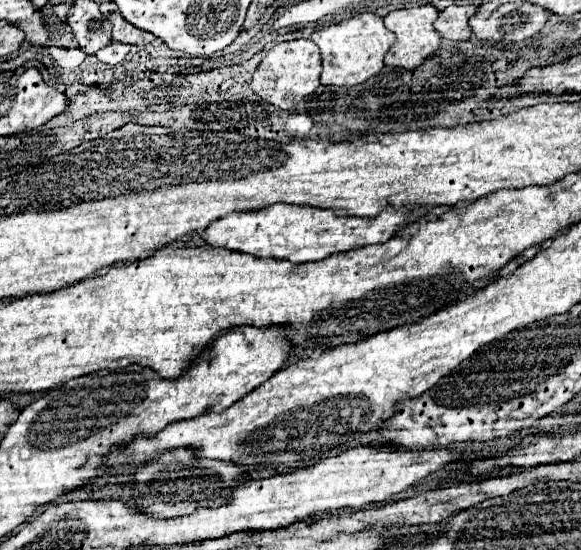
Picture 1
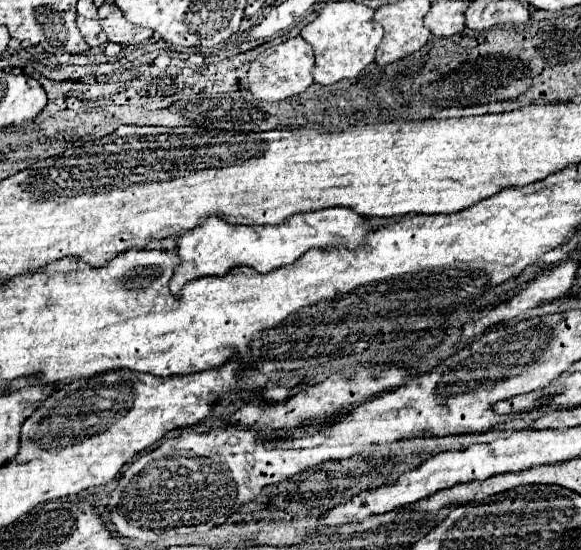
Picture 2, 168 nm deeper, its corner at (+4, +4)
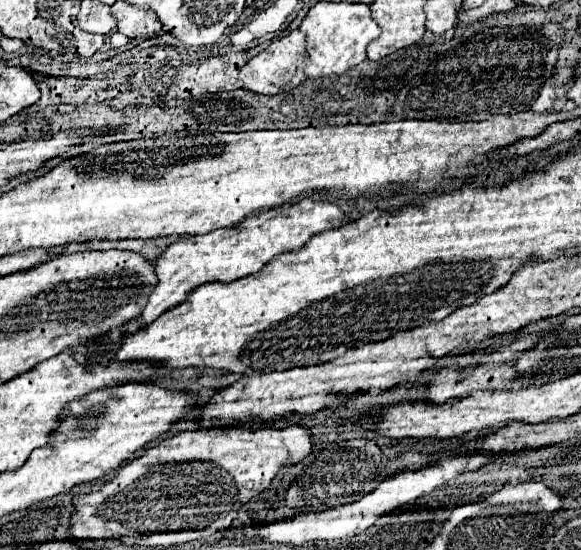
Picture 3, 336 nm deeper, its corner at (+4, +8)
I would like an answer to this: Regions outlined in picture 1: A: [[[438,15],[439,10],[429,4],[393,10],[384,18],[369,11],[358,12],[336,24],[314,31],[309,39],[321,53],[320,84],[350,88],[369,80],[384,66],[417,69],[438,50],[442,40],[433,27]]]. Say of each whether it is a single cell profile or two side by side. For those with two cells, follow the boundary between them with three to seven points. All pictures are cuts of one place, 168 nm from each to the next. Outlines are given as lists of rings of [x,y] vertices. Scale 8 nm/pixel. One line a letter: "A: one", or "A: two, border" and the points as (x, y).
A: two, border (383, 18), (383, 24), (395, 37), (393, 43), (383, 56), (382, 60), (385, 65)

